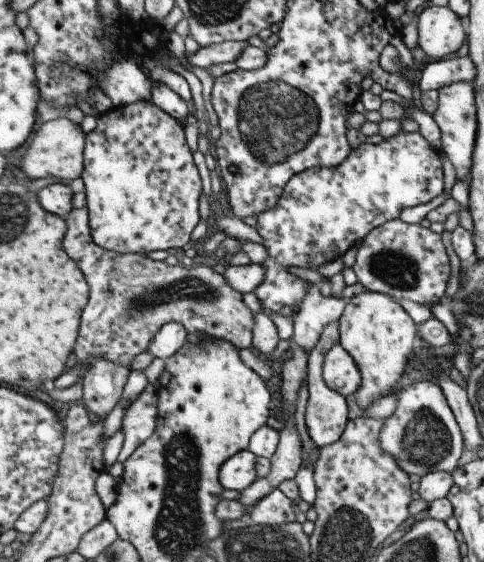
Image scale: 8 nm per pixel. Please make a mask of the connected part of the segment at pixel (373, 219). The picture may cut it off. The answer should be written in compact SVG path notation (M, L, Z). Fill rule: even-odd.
M400 131L393 137L382 140L377 145L367 144L366 142L363 142L361 145L353 148L347 154L347 157L334 168L311 168L291 176L290 180L287 181L287 183L284 185L283 191L281 192L279 199L276 201L276 204L271 209L261 212L256 217L257 224L255 229L256 232L263 238L263 244L261 245L267 252L267 257L261 264L265 271L264 280L252 291L255 297L259 299L261 305L263 306L262 313L266 316L270 316L272 313L280 313L281 315L292 317L295 315L298 309L298 305L305 295L305 284L307 282L292 276L289 272L286 271L286 267L308 267L312 270L316 270L319 265L324 265L325 263L333 261L333 259L337 259L337 257L343 255L347 249L355 246L355 243L357 243L359 239L363 239L373 228L380 226L386 221L397 218L401 209L405 209L405 207L413 207L414 205L419 205L421 203L427 203L427 201L431 201L431 199L441 194L443 191L443 172L441 170L441 160L438 154L439 152L433 149L432 145L429 145L429 143L427 143L427 141L421 137L419 132Z

